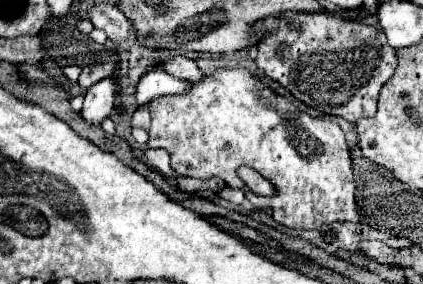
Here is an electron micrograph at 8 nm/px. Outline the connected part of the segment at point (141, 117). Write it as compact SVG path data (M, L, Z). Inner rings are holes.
M145 104L139 106L139 110L135 110L135 114L133 114L133 118L131 118L131 126L133 126L133 128L143 128L143 130L149 132L149 128L151 128L151 117Z

